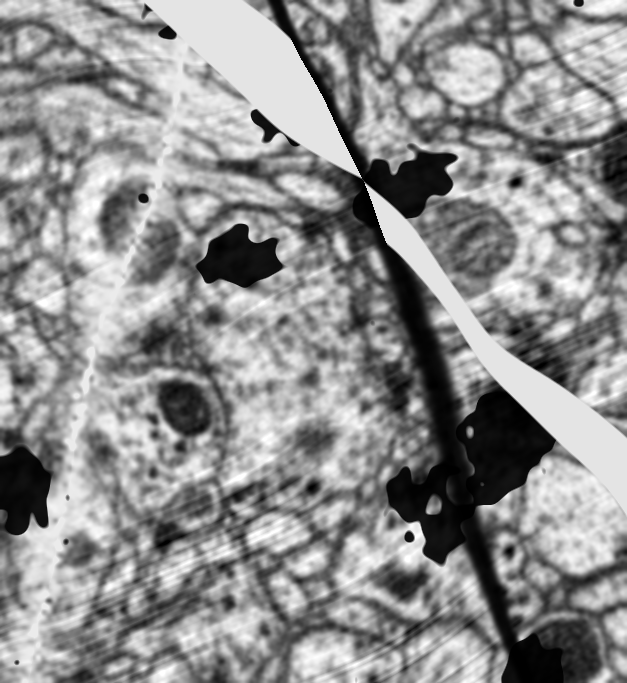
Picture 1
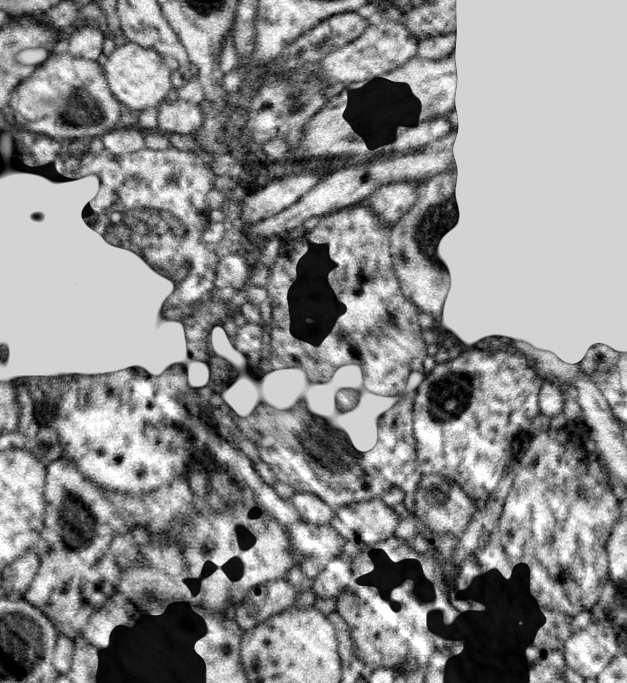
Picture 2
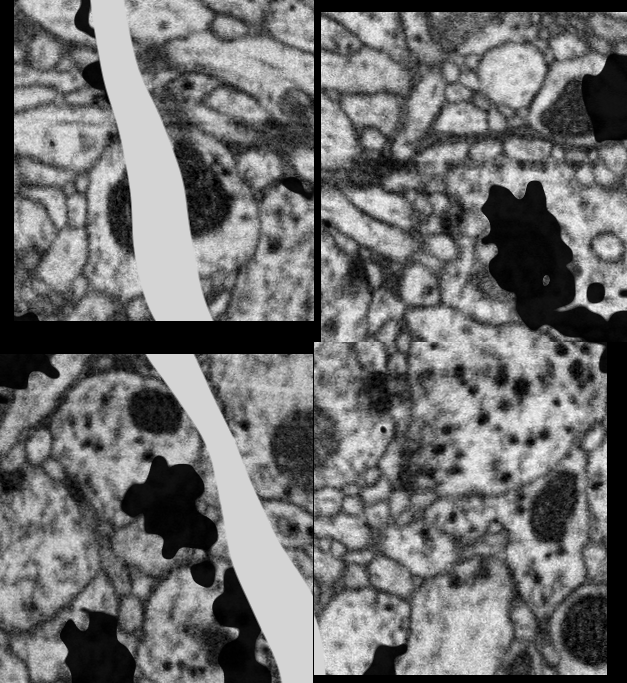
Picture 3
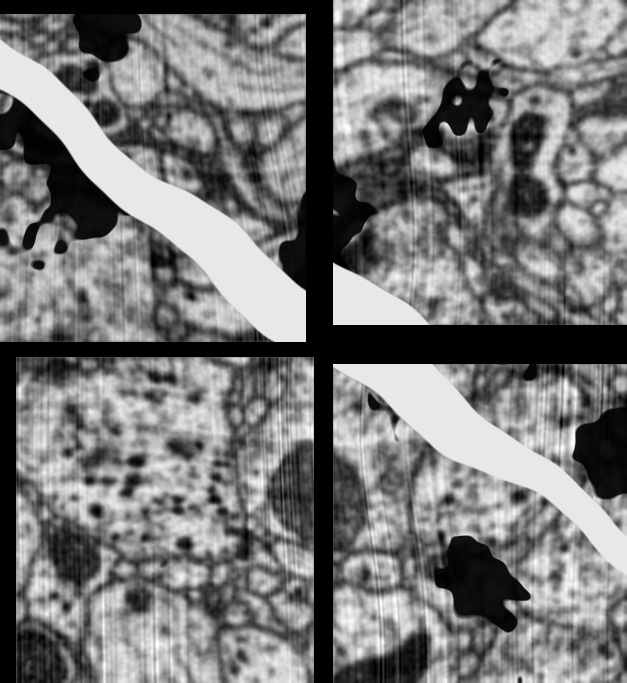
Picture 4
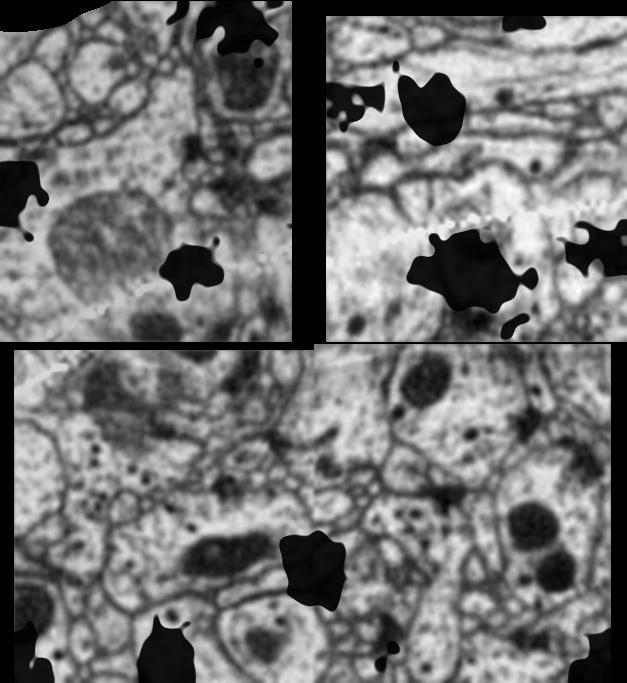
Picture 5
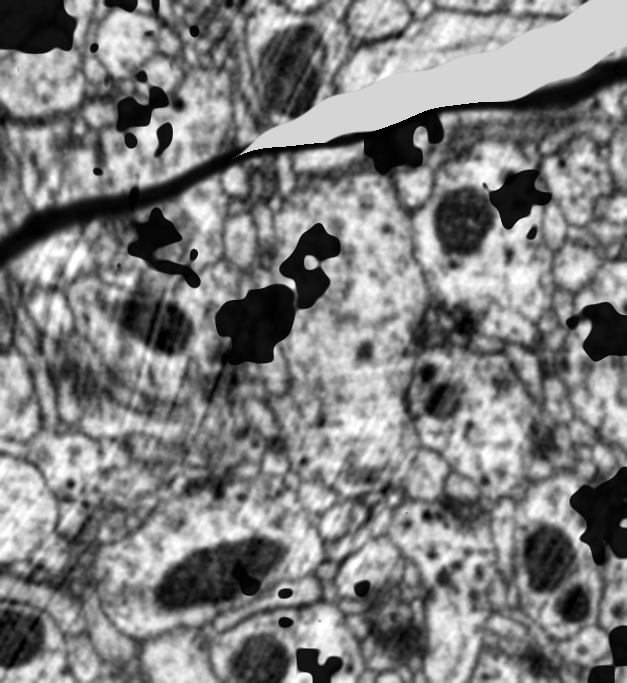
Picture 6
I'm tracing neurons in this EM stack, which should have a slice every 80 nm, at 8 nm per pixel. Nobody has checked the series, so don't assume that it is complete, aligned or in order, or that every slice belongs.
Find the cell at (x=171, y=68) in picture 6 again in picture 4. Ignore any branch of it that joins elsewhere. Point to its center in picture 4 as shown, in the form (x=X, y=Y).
(x=187, y=129)

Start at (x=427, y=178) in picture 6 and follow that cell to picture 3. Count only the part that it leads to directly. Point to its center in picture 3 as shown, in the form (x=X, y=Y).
(x=256, y=167)

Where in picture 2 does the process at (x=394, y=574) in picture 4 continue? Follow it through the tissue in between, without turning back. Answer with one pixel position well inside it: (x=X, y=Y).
(x=373, y=521)

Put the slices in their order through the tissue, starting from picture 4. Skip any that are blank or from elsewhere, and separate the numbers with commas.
4, 3, 2, 1, 5, 6

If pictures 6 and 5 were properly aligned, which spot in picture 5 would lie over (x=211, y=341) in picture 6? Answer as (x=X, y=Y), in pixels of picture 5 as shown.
(x=203, y=337)

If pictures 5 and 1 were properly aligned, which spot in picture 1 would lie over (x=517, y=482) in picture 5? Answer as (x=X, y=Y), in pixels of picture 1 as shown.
(x=104, y=503)

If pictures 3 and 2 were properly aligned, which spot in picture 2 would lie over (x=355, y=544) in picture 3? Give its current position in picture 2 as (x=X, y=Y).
(x=290, y=566)

